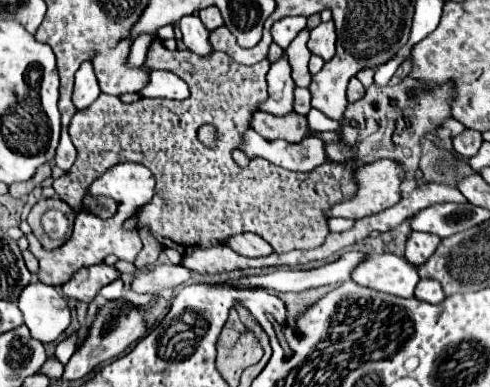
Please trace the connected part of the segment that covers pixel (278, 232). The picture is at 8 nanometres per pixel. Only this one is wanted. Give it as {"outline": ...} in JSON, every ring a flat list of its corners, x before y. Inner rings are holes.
{"outline":[[155,39,149,47,147,69,167,69,177,73,191,89,191,97,185,101,167,101,167,99,139,99,137,103,125,105,119,97,101,93,93,105,85,111,73,115,69,123,69,137,77,149,77,161,73,167,53,181,57,195,69,203,71,207,79,207,83,195,89,185,103,175,103,171,111,169,117,163,141,163,155,177,155,194,151,203,141,207,133,216,137,227,149,227,155,239,173,247,179,253,187,255,193,249,191,245,213,247,225,243,231,235,237,233,255,233,261,235,277,253,293,251,293,249,315,249,323,245,327,237,327,217,325,211,343,199,349,199,355,193,353,183,353,163,335,163,335,169,313,169,309,173,293,173,281,167,267,163,265,159,253,159,245,169,237,167,231,159,231,151,237,147,239,137,249,127,249,119,255,113,255,107,267,99,267,81,265,75,269,71,269,61,263,59,251,67,235,63,227,53,215,51,209,57,199,57,191,51,167,51,161,39],[201,125,213,125,217,129,215,147,205,147,197,141,197,129]]}

